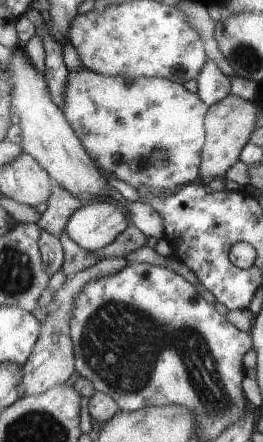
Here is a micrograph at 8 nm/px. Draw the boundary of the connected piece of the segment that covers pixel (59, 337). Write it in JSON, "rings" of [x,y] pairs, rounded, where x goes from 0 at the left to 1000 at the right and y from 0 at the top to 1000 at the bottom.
{"rings":[[[403,581],[319,613],[255,624],[251,640],[205,663],[205,674],[179,697],[183,710],[167,717],[167,726],[152,729],[152,762],[129,778],[114,808],[84,828],[84,882],[91,882],[84,896],[152,894],[190,878],[240,871],[281,848],[289,839],[281,776],[266,767],[266,713],[281,708],[281,676],[297,672],[312,649],[327,649],[327,640],[441,622],[475,604],[487,604],[487,595],[471,581]]]}

